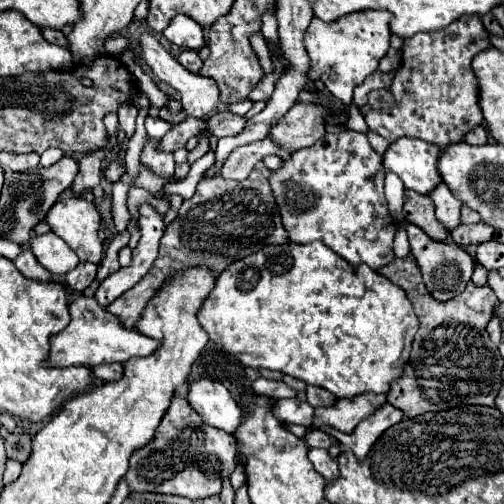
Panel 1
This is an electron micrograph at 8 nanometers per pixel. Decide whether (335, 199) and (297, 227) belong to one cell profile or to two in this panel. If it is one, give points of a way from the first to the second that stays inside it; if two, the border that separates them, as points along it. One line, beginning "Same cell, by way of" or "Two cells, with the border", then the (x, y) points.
Same cell, by way of (317, 214)

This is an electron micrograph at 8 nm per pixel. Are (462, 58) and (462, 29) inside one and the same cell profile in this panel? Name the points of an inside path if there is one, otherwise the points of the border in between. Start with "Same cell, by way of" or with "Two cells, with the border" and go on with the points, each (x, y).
Same cell, by way of (458, 60), (456, 54), (462, 42)

